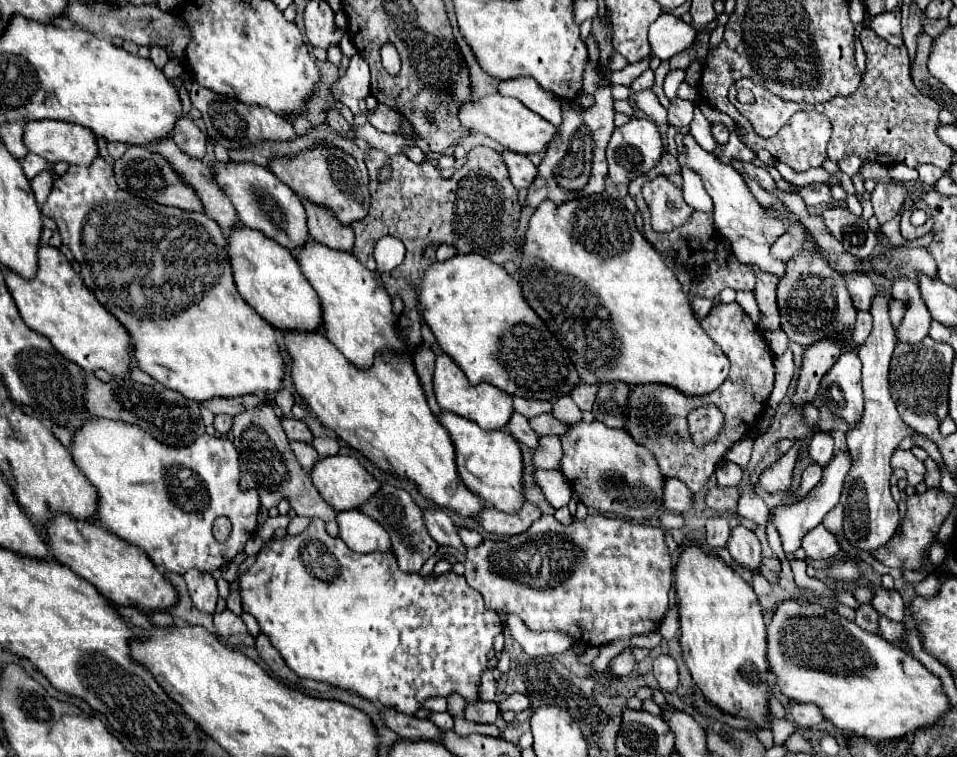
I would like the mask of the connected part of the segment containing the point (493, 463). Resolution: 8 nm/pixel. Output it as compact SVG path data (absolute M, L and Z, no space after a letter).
M441 412L437 420L453 440L457 454L457 472L465 488L479 496L485 506L497 508L507 514L517 512L525 498L521 494L521 450L513 436L507 430L481 430L473 420L461 418L451 412Z

